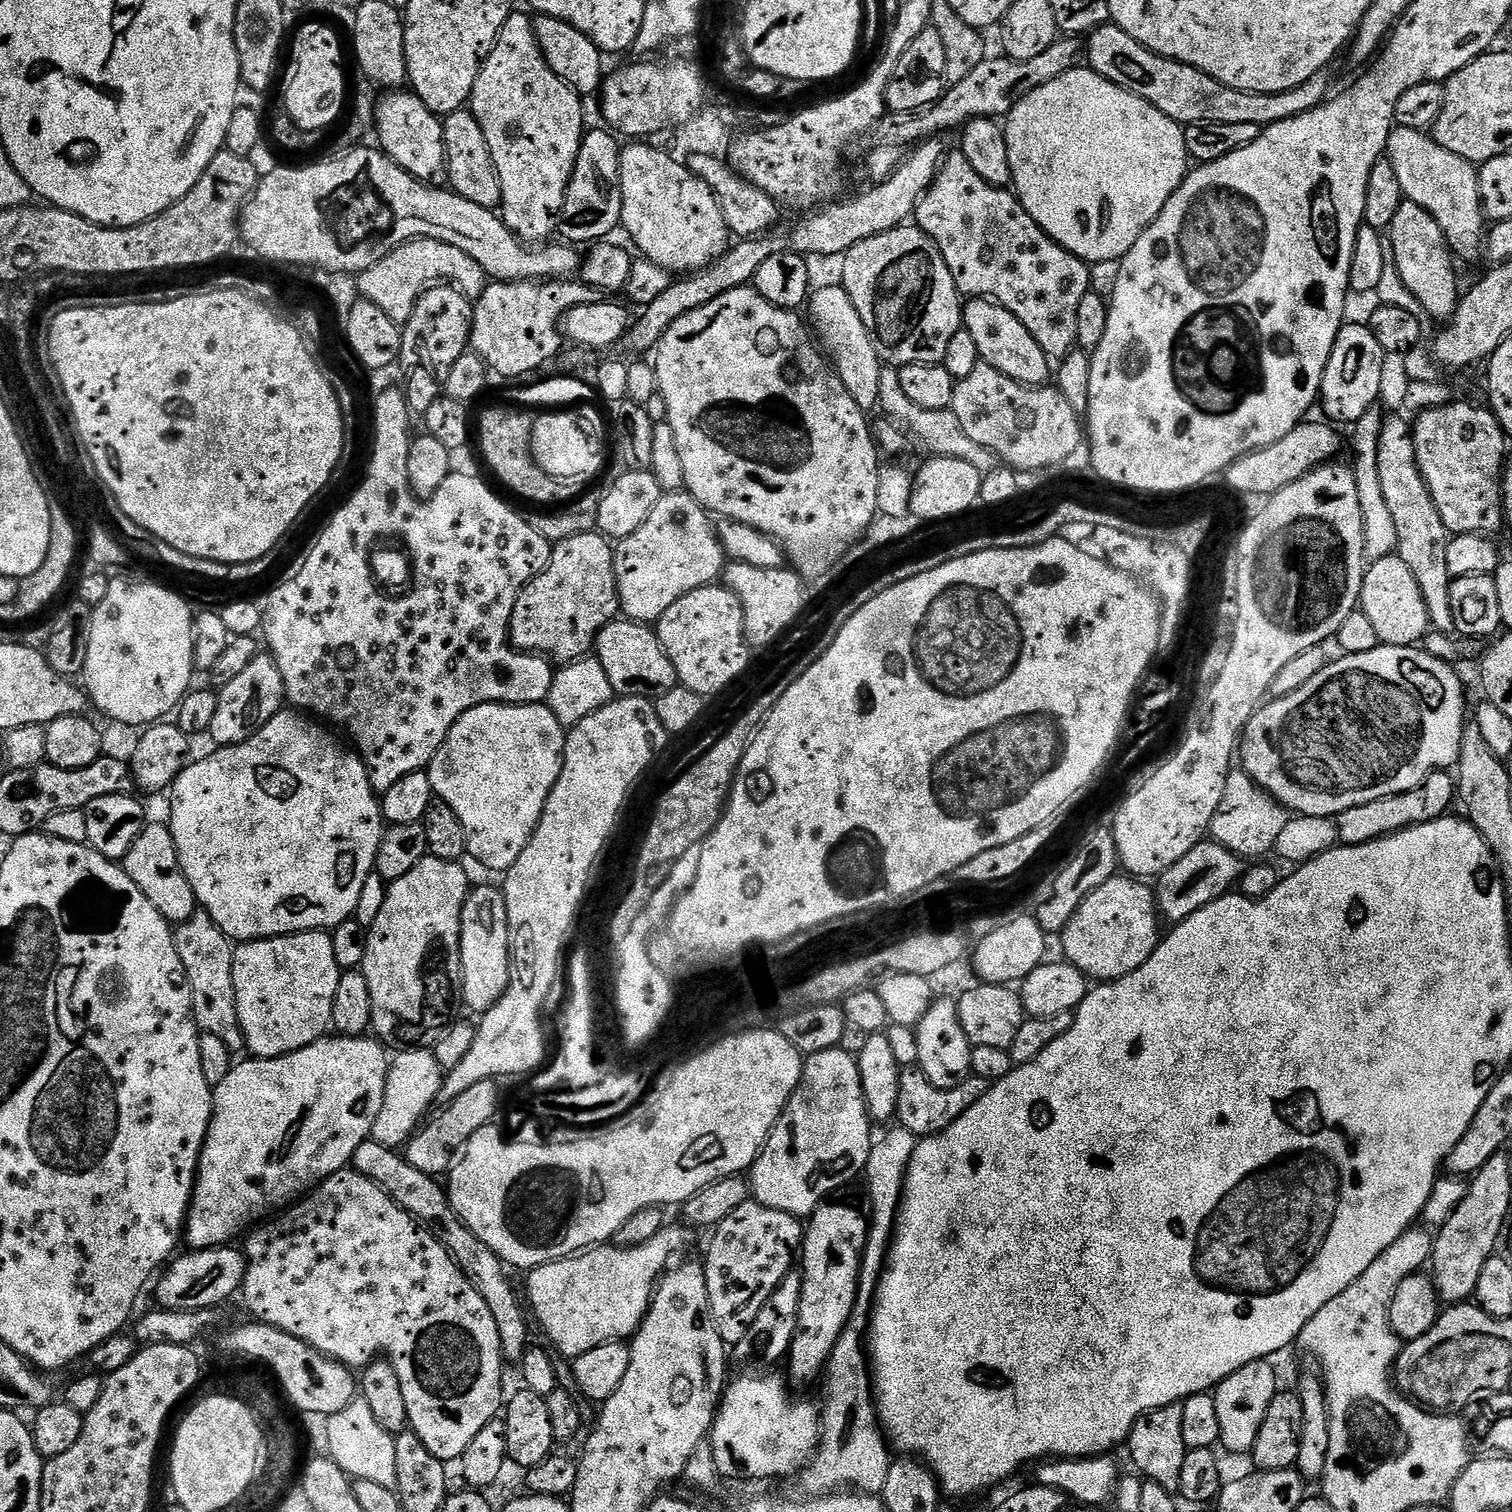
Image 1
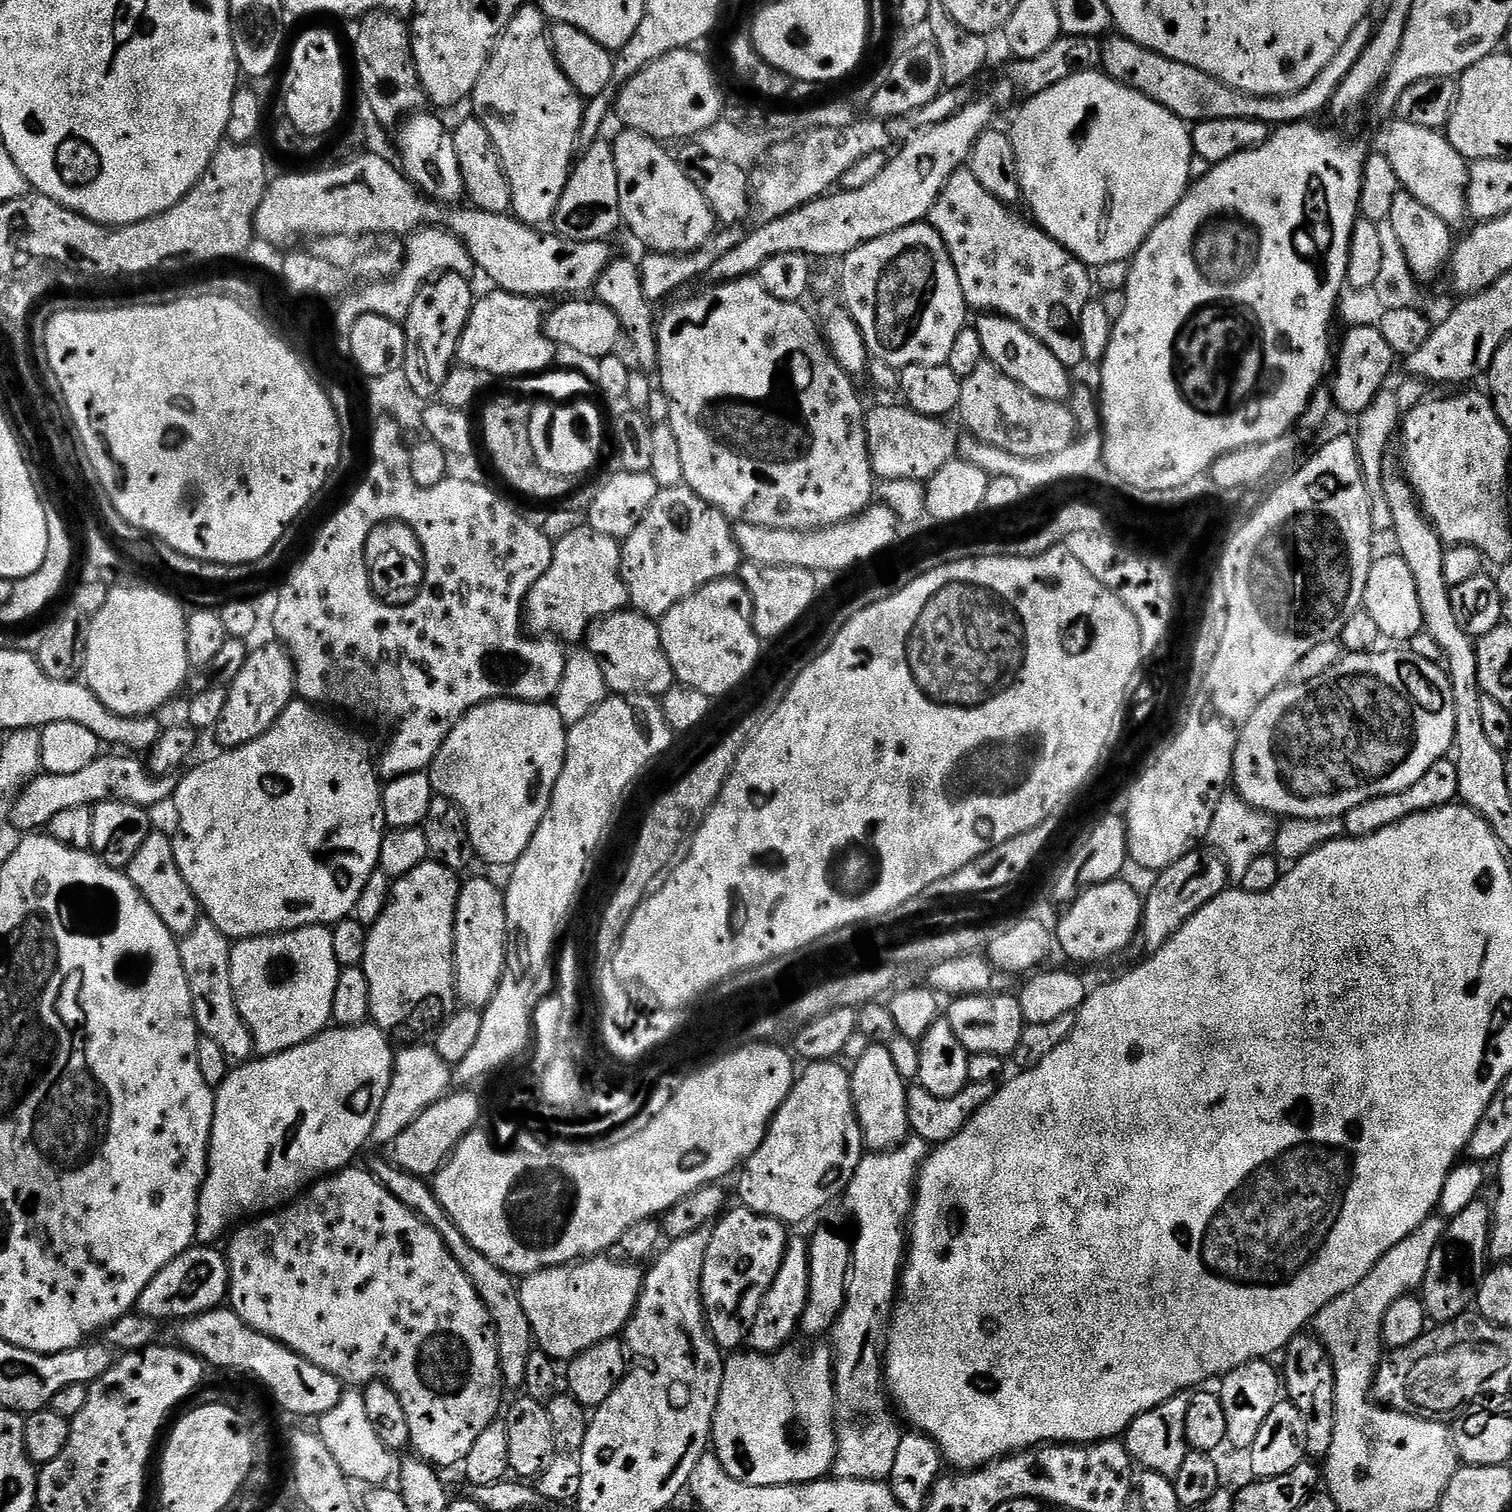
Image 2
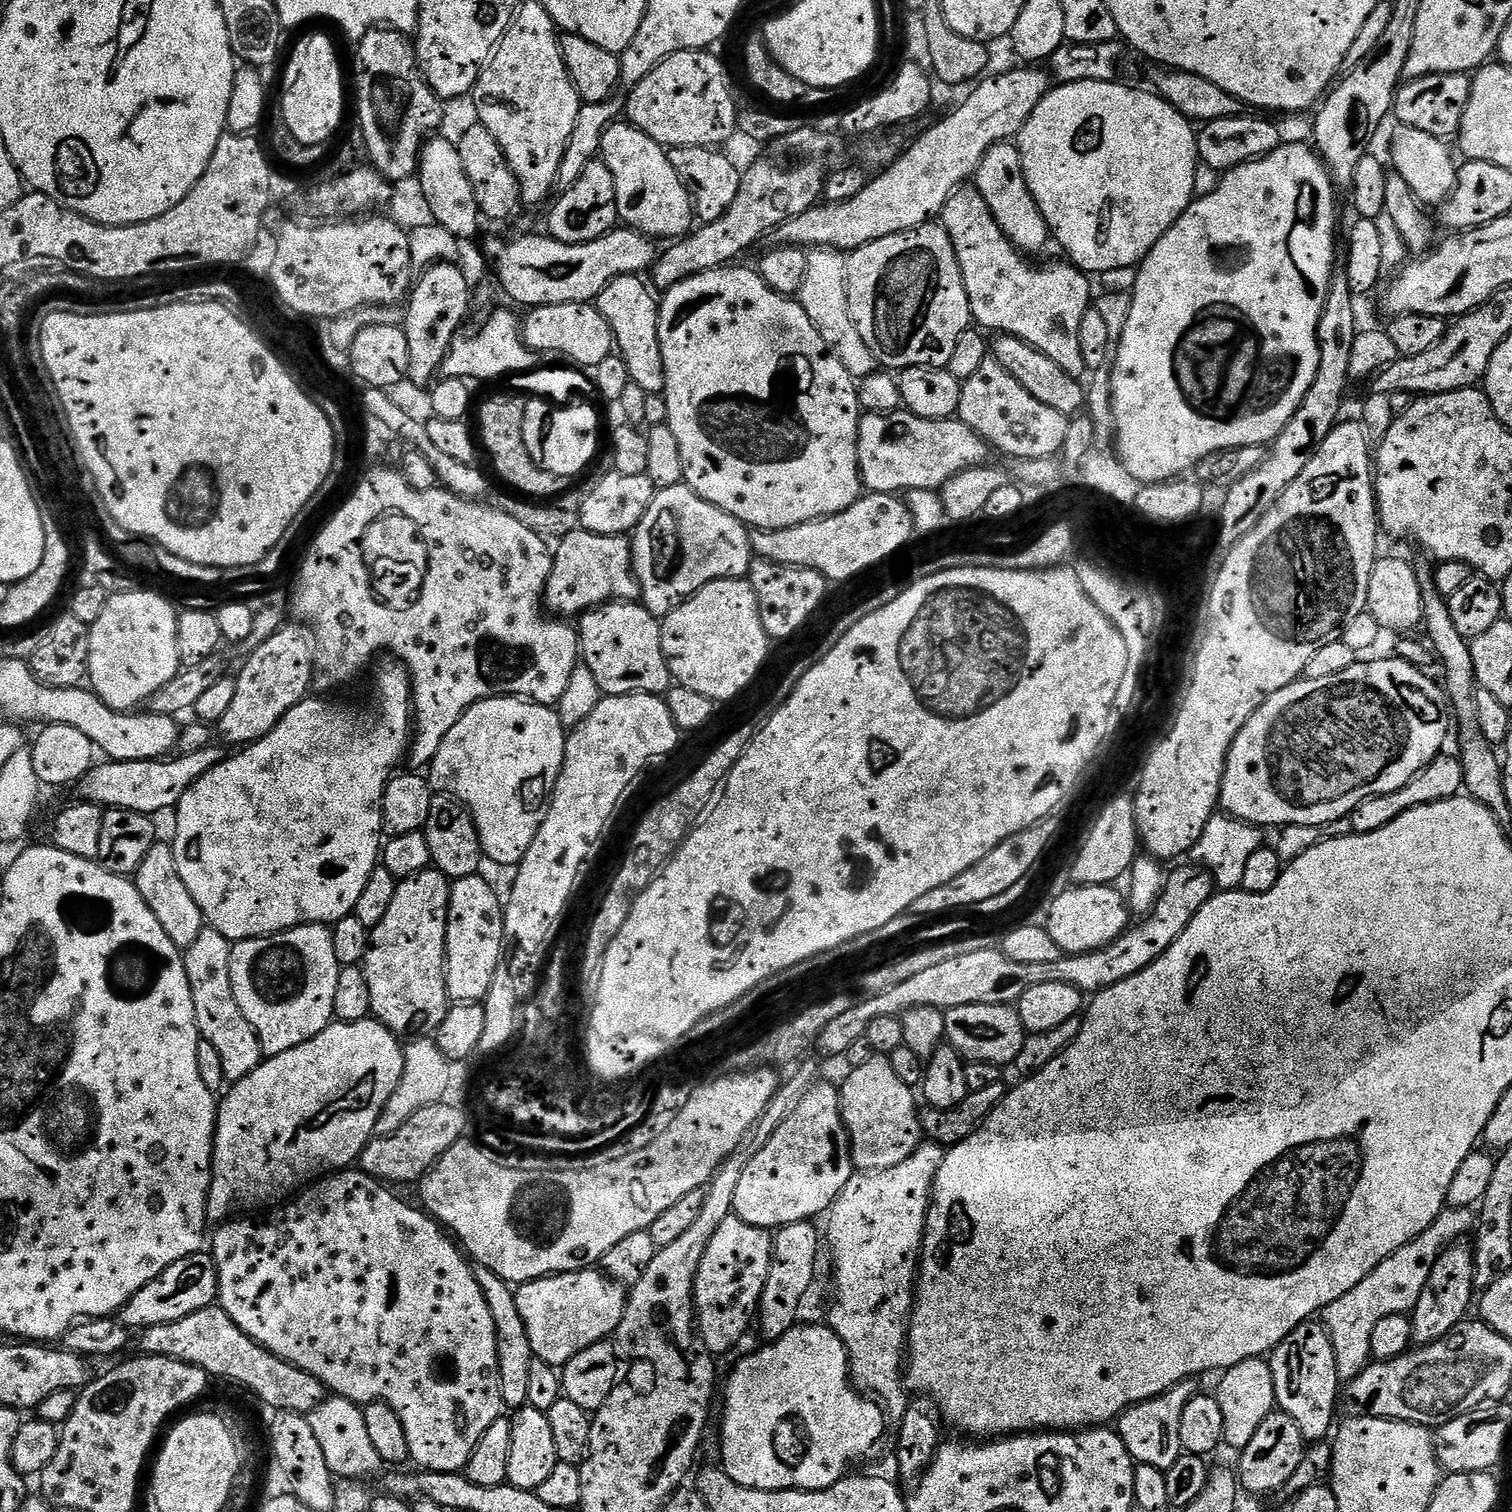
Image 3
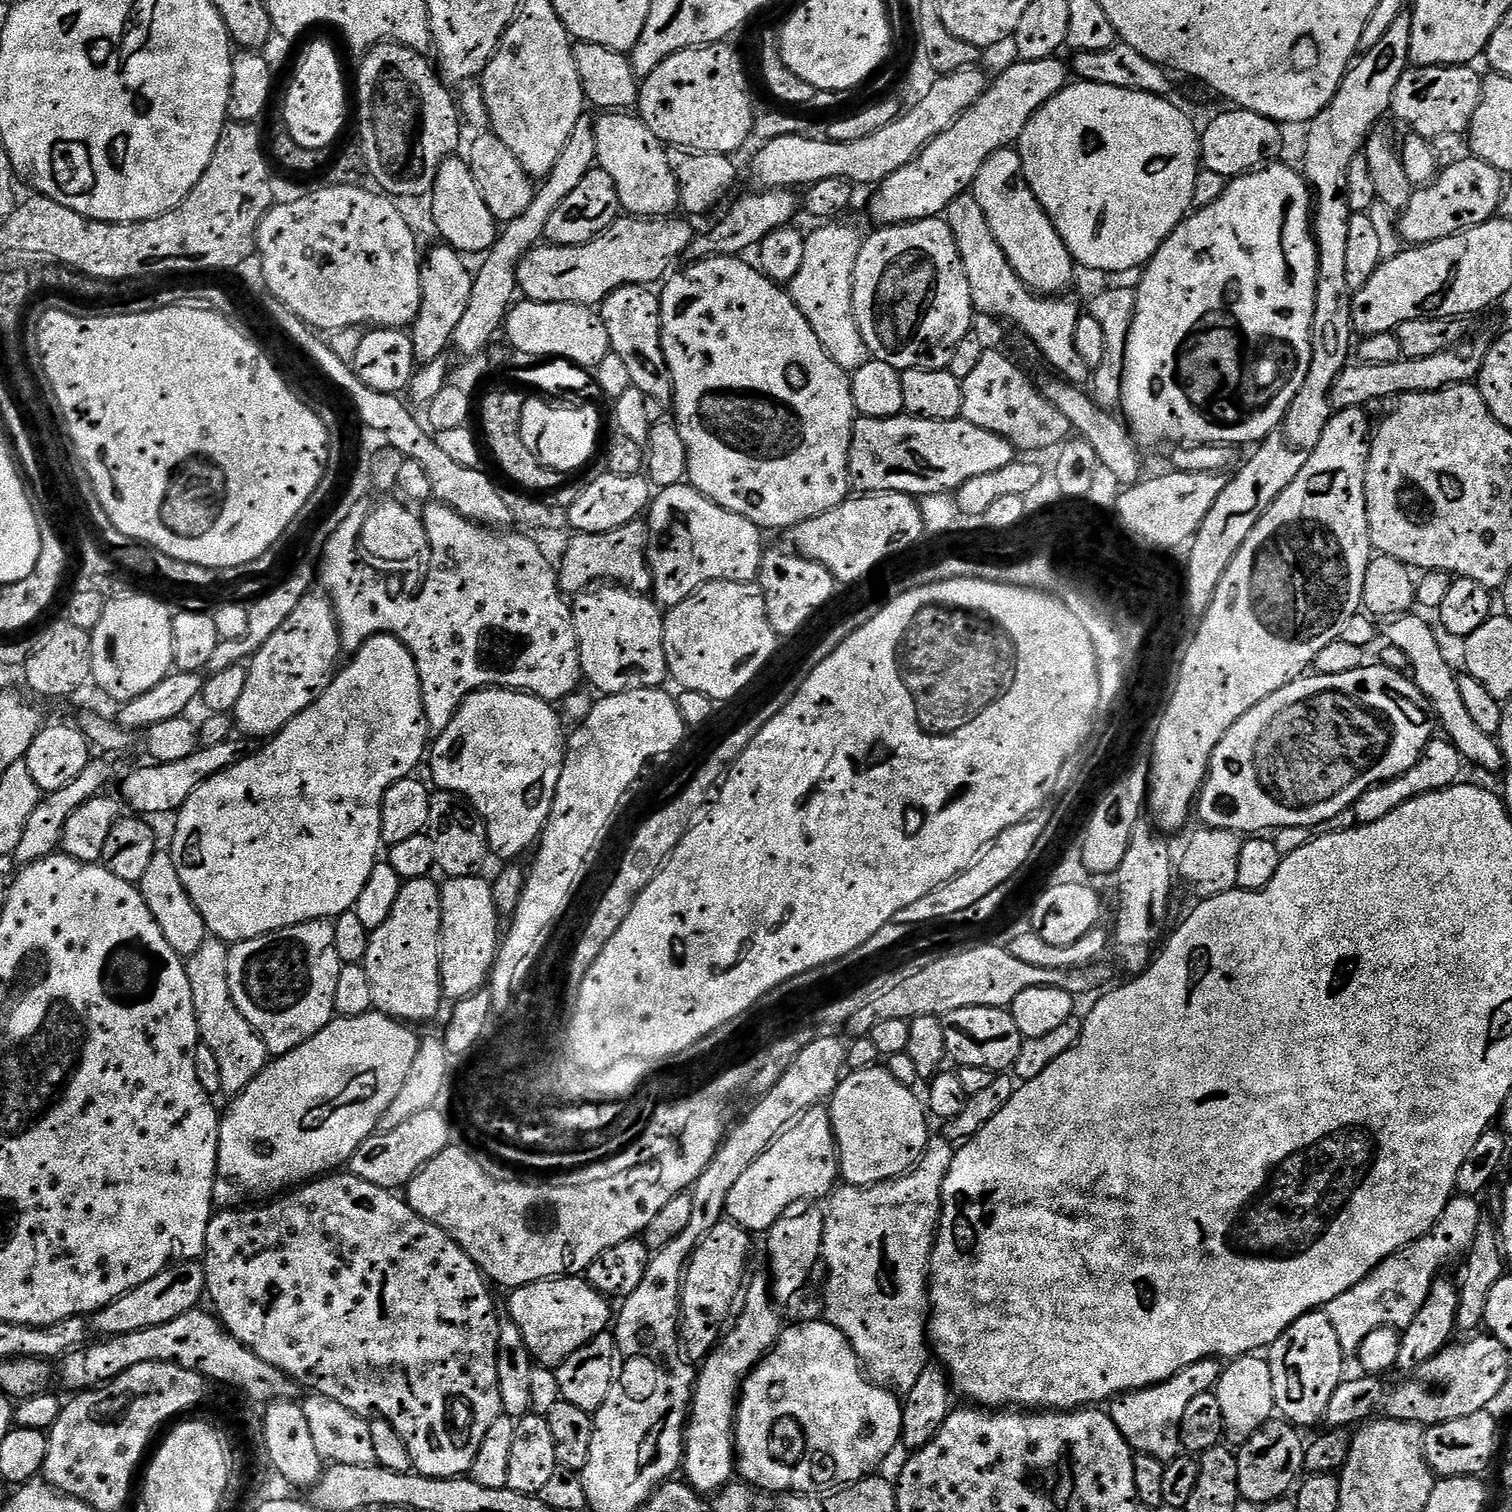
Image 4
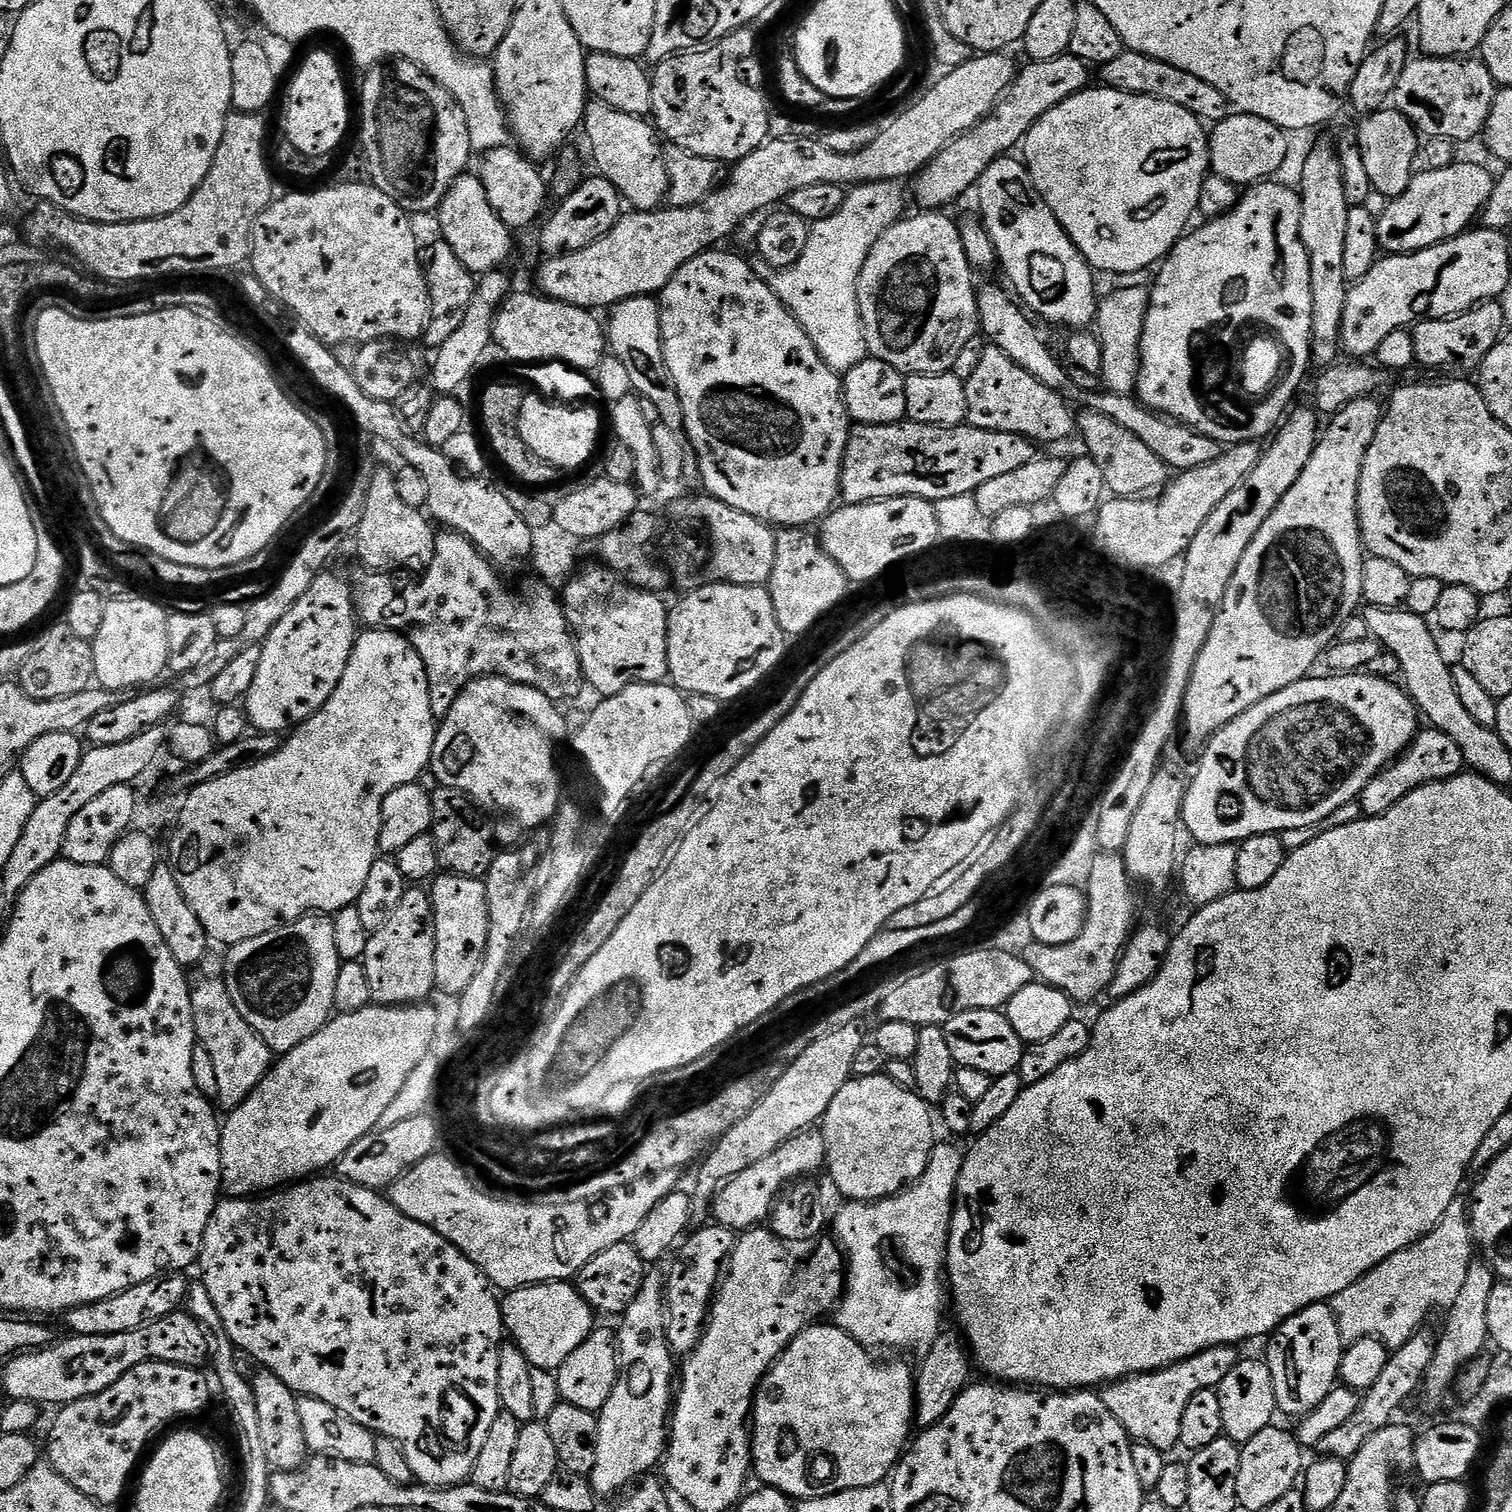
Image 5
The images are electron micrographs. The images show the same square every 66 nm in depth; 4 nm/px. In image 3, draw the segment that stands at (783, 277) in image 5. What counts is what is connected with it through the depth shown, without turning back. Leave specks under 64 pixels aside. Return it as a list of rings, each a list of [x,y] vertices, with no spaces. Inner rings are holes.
[[[834,248],[809,251],[806,278],[800,287],[798,299],[810,322],[814,322],[818,334],[822,334],[829,346],[834,346],[836,357],[842,366],[846,366],[846,370],[853,374],[867,373],[870,353],[866,342],[862,342],[862,334],[858,334],[858,326],[854,326],[848,309],[848,256]]]

